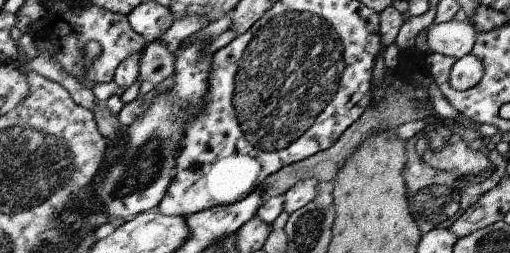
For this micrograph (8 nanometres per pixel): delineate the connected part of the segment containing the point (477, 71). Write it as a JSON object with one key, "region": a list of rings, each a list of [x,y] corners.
{"region":[[[473,52],[467,53],[459,60],[452,62],[449,73],[449,84],[458,91],[466,91],[478,85],[484,75],[485,67],[482,60]]]}

